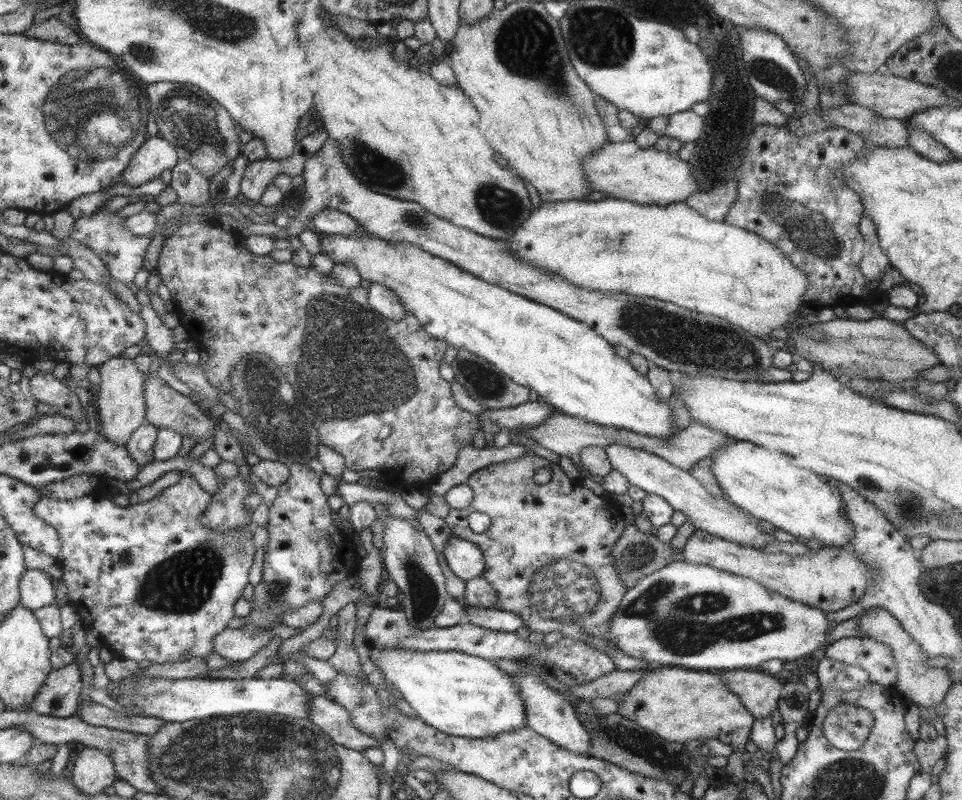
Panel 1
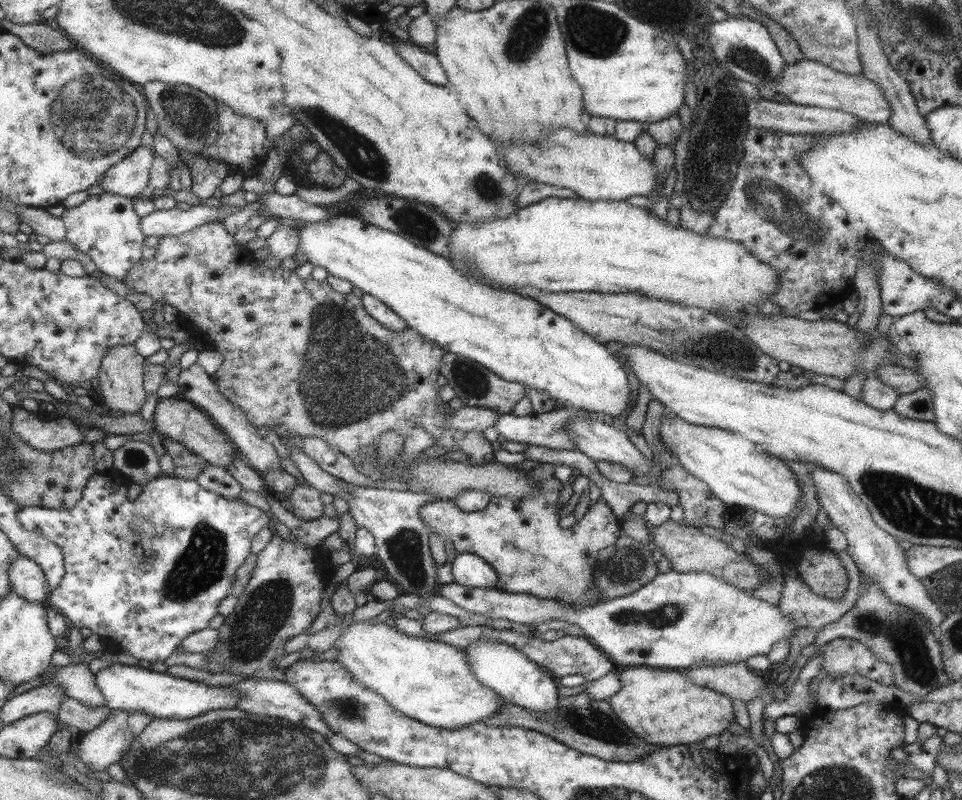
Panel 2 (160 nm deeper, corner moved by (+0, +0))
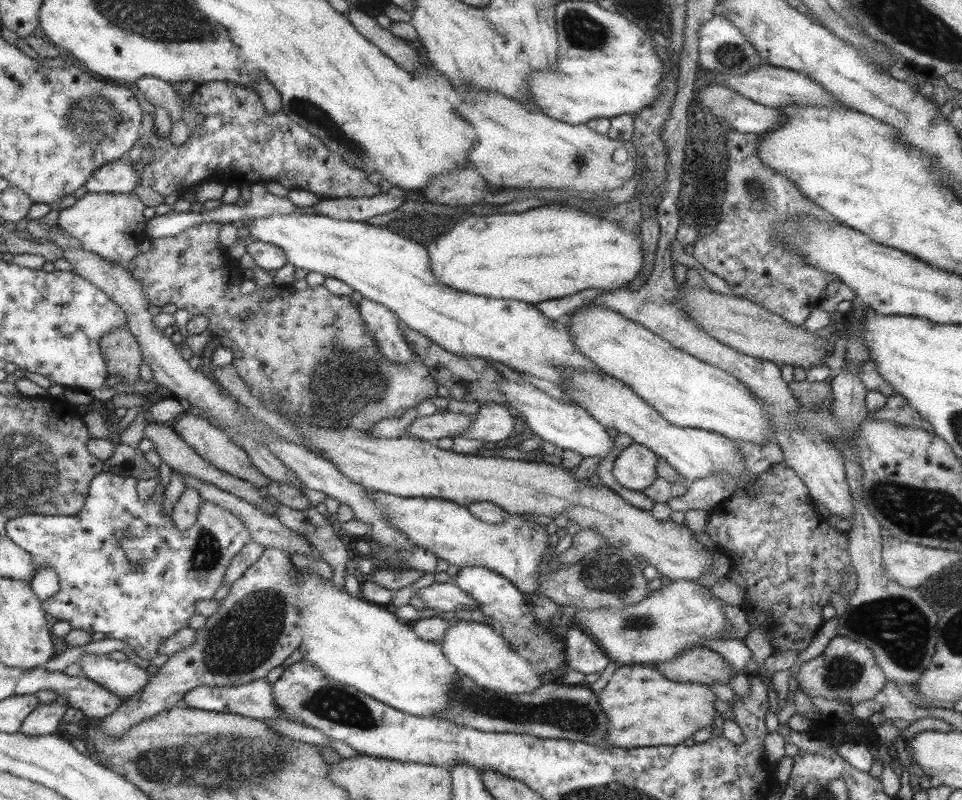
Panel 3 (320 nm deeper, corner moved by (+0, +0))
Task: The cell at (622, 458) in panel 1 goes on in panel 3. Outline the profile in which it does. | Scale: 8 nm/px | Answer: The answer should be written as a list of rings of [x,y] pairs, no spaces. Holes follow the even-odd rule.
[[[503,379],[498,390],[502,392],[507,406],[515,408],[521,414],[522,420],[533,431],[533,435],[554,445],[557,452],[563,449],[573,450],[582,457],[597,456],[601,460],[613,448],[613,439],[607,435],[603,426],[599,425],[597,420],[593,420],[582,408],[572,403],[561,403],[529,383],[521,384]]]

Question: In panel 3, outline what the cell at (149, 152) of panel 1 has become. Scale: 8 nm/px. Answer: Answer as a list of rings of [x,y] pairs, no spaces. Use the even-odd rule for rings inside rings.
[[[122,158],[98,168],[84,184],[87,192],[133,193],[137,180],[142,180],[142,175],[137,174],[133,165],[128,158]]]

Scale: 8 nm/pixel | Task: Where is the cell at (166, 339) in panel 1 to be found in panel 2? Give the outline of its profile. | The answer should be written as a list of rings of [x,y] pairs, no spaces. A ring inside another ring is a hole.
[[[110,192],[91,195],[83,204],[66,209],[60,216],[67,227],[67,240],[72,242],[80,251],[88,254],[97,265],[98,270],[123,282],[134,264],[144,258],[146,234],[142,227],[142,218],[135,212],[133,200]]]

